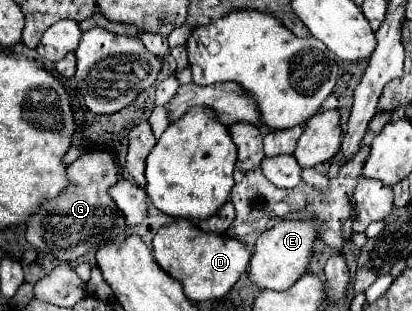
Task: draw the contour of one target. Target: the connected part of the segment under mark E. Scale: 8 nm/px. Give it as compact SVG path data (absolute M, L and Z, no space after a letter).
M281 220L271 230L265 230L257 242L253 256L249 260L249 280L259 288L269 290L283 290L289 288L299 276L307 270L311 258L313 258L313 246L315 246L315 224L311 220Z

